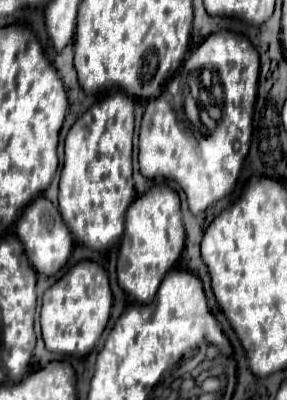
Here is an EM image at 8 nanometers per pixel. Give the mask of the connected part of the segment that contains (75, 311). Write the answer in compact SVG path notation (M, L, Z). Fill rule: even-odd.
M92 260L74 264L42 296L40 324L46 348L50 352L86 356L102 336L110 318L110 308L112 308L112 292L106 270Z

